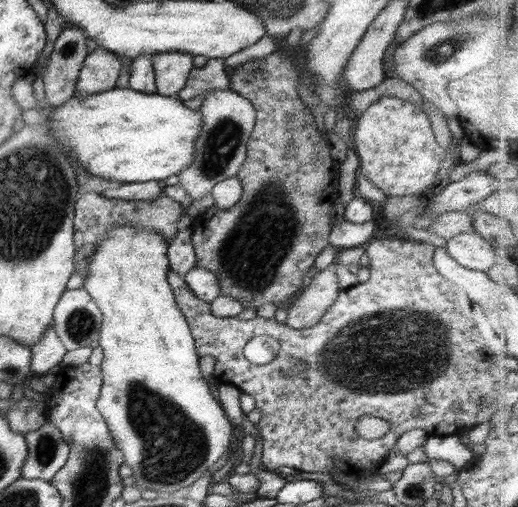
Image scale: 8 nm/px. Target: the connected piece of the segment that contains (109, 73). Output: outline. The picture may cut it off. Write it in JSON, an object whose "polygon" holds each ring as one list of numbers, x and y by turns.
{"polygon":[[99,46,87,54,79,71,74,95,84,97,89,93,103,92,115,87,122,65,117,57]]}

